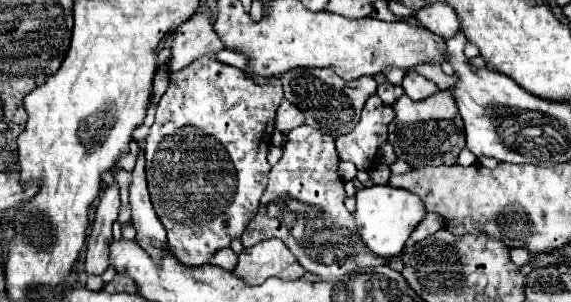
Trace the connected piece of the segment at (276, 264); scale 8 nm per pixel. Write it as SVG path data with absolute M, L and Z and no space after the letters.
M268 239L250 249L242 249L232 273L246 285L260 285L268 277L300 279L304 269L280 239Z

